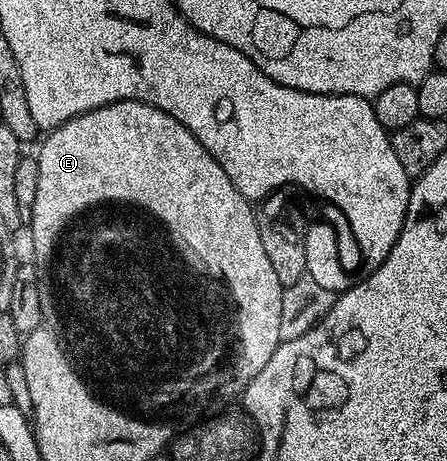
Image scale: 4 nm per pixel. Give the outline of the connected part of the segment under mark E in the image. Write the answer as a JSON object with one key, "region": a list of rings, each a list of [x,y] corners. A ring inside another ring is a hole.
{"region":[[[144,102],[105,104],[69,119],[56,130],[50,131],[42,142],[43,147],[37,151],[37,200],[33,200],[29,225],[31,250],[35,253],[33,265],[39,281],[41,312],[46,329],[55,333],[72,363],[92,383],[95,381],[104,390],[102,393],[124,411],[139,416],[168,414],[183,422],[193,421],[198,414],[221,413],[234,398],[236,401],[242,395],[249,380],[257,376],[265,364],[269,364],[269,356],[277,352],[280,344],[279,301],[285,288],[277,280],[277,275],[269,265],[269,255],[261,244],[261,232],[257,232],[255,219],[257,210],[252,199],[243,198],[241,192],[237,192],[237,184],[225,176],[225,168],[221,168],[217,160],[213,160],[209,152],[203,150],[197,136],[193,136],[185,124],[173,120],[173,116],[163,114],[161,108],[153,108]],[[178,234],[191,234],[191,242],[199,242],[199,255],[196,258],[192,250],[185,248],[185,243],[177,240]]]}

